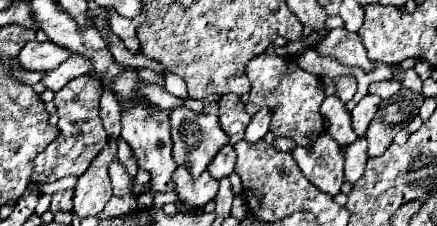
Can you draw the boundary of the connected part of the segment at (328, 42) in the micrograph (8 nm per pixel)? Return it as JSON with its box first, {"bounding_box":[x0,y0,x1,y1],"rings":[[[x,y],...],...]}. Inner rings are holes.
{"bounding_box":[313,27,375,71],"rings":[[[345,27],[327,31],[327,35],[313,49],[317,49],[317,53],[323,57],[331,57],[331,59],[339,61],[341,65],[349,65],[349,67],[359,65],[365,71],[375,65],[373,61],[367,59],[367,51],[365,51],[359,35],[347,31]]]}

